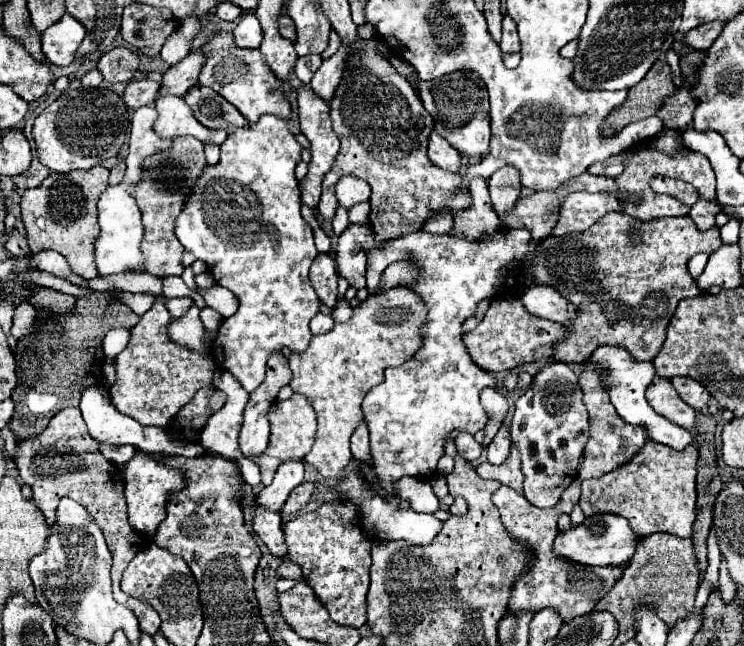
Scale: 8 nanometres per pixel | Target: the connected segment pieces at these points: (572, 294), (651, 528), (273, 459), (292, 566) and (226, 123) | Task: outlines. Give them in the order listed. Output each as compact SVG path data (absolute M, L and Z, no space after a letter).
M615 211L615 213L607 213L607 217L601 217L595 225L591 225L591 229L587 229L587 233L569 233L567 237L555 237L555 235L549 235L547 239L543 239L537 249L535 249L535 257L531 261L531 277L535 277L537 283L545 283L545 285L551 285L555 287L563 297L567 297L567 301L571 305L575 305L577 309L577 315L575 319L569 321L567 325L567 337L565 339L559 339L553 343L553 357L557 361L565 361L565 363L583 363L591 357L593 349L597 349L599 345L621 345L625 347L637 361L653 361L653 357L659 353L663 341L665 341L665 327L667 323L671 321L673 313L675 313L675 307L681 299L687 299L687 297L697 297L701 291L695 283L695 279L689 275L687 271L687 261L697 255L697 253L713 253L721 247L721 237L719 237L719 227L713 227L711 231L707 233L701 233L695 223L691 221L691 217L661 217L661 219L655 219L655 221L639 221L627 213L621 213L621 211Z
M647 441L627 465L621 465L599 479L579 481L579 506L587 517L595 513L619 513L627 517L631 529L639 533L639 537L657 531L691 537L697 509L697 453L693 443L683 451L675 451L657 441Z
M293 393L289 399L285 401L275 401L269 409L269 423L271 423L271 437L269 437L269 447L263 455L255 457L253 461L259 465L261 469L261 479L263 485L269 485L277 467L287 461L287 459L303 459L307 455L307 451L313 445L315 439L315 429L317 429L317 417L315 411L311 409L311 403L307 401L307 397Z
M283 559L281 565L275 571L277 579L301 579L301 567L297 563L293 563L291 559Z
M195 85L185 95L185 101L193 109L195 119L209 129L225 129L227 133L233 133L233 129L247 125L247 119L211 87Z

